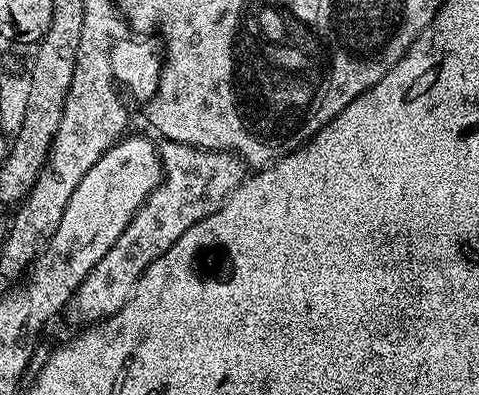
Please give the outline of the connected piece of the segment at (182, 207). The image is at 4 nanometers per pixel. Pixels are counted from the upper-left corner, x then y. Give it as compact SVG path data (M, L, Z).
M162 141L159 153L163 171L161 183L154 188L151 196L147 196L145 203L138 208L137 215L133 217L131 224L127 224L127 228L123 228L123 236L119 236L119 240L115 240L115 244L111 244L111 252L107 252L107 256L103 256L103 260L99 260L99 264L95 264L95 268L91 268L91 272L87 272L87 276L79 284L79 288L64 308L63 318L66 318L71 325L77 326L73 328L96 324L103 318L110 318L119 308L123 308L123 304L127 304L127 300L133 295L135 284L141 279L145 269L156 258L163 256L163 252L167 252L167 248L171 248L171 244L175 244L175 240L179 240L179 236L183 236L183 232L187 232L187 228L199 224L199 220L214 214L247 177L245 163L236 154L227 150L200 150L182 142Z

